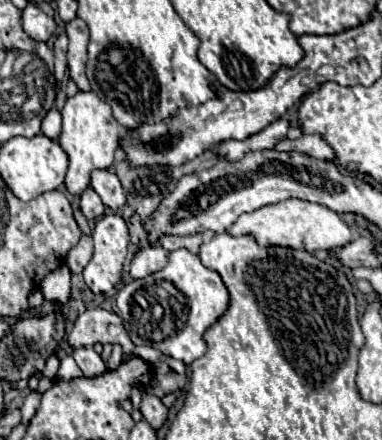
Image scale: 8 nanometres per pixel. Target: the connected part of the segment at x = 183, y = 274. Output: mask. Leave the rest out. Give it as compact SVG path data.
M186 249L172 251L168 255L168 265L160 273L154 273L154 279L168 281L176 289L168 291L164 285L160 289L158 283L156 285L144 283L144 279L126 283L124 285L126 295L120 299L120 303L116 299L120 313L128 313L128 315L120 315L124 319L124 327L134 345L154 347L166 357L180 359L186 365L190 365L192 361L196 361L206 353L206 343L202 341L202 333L226 311L228 291L220 275L204 267L200 257Z

